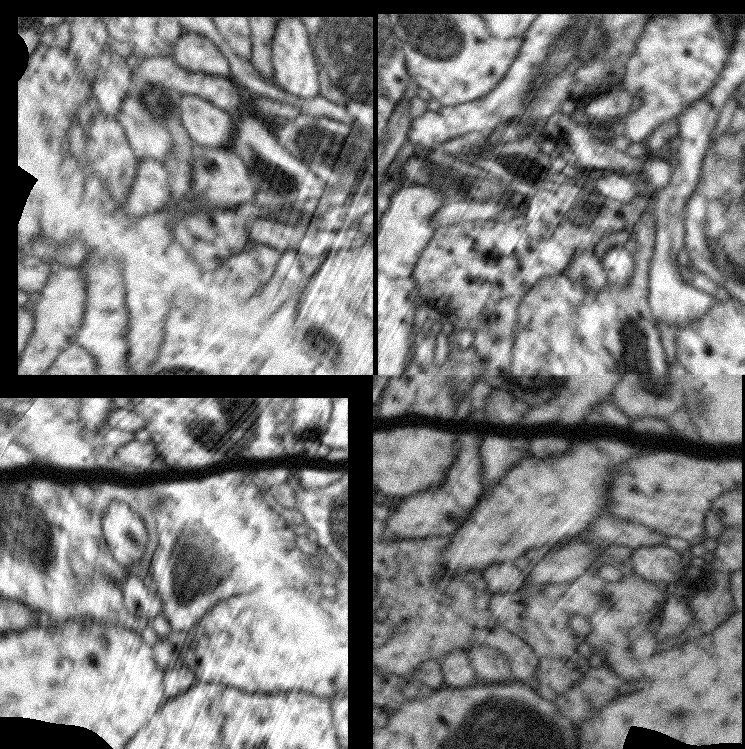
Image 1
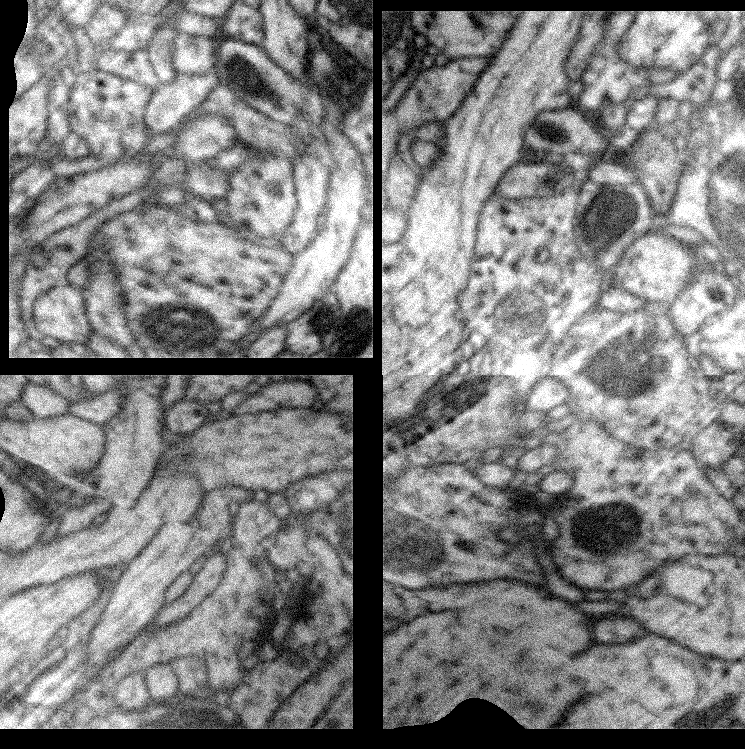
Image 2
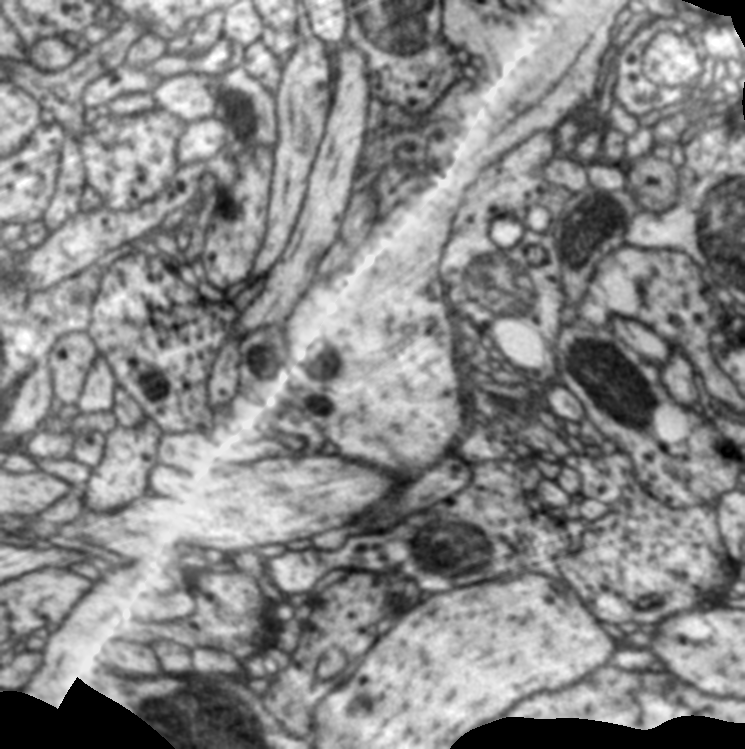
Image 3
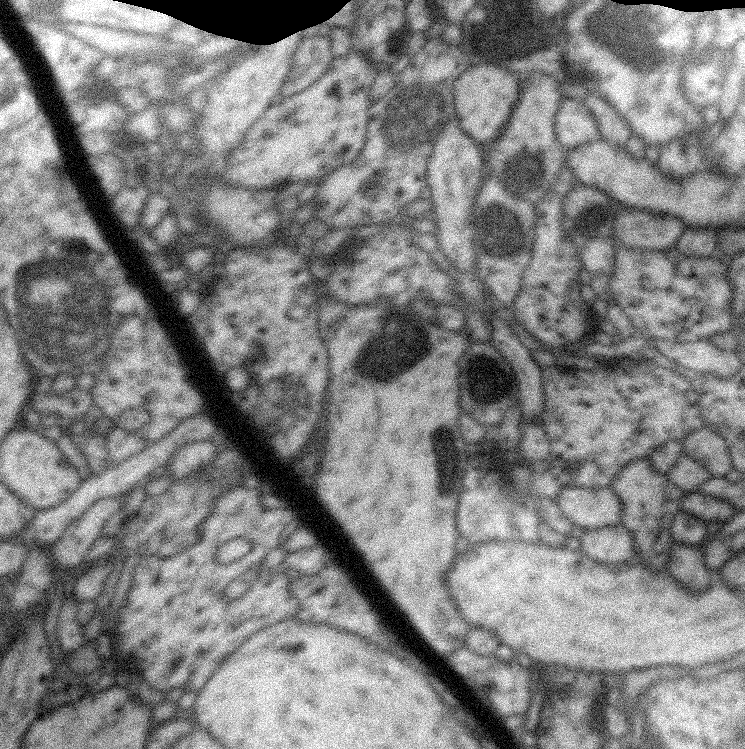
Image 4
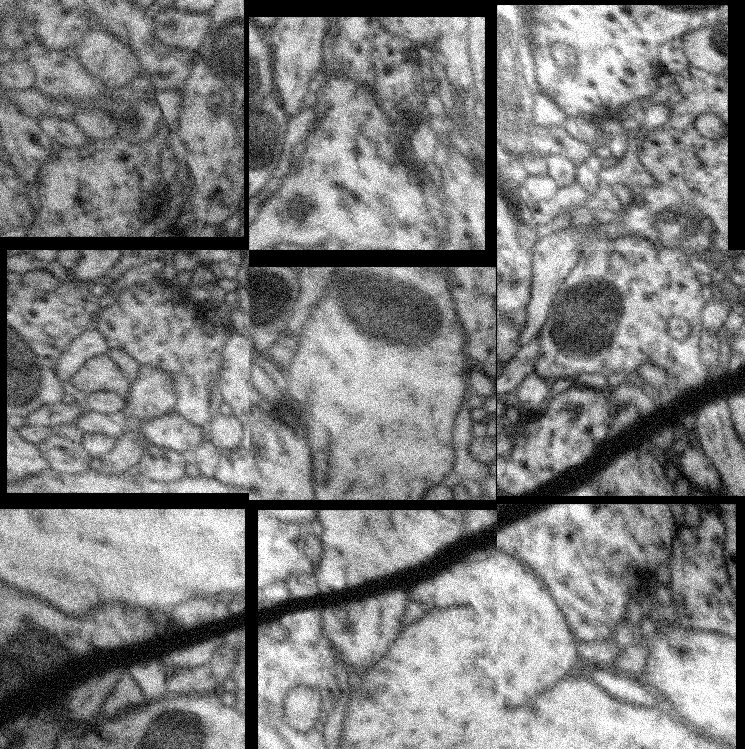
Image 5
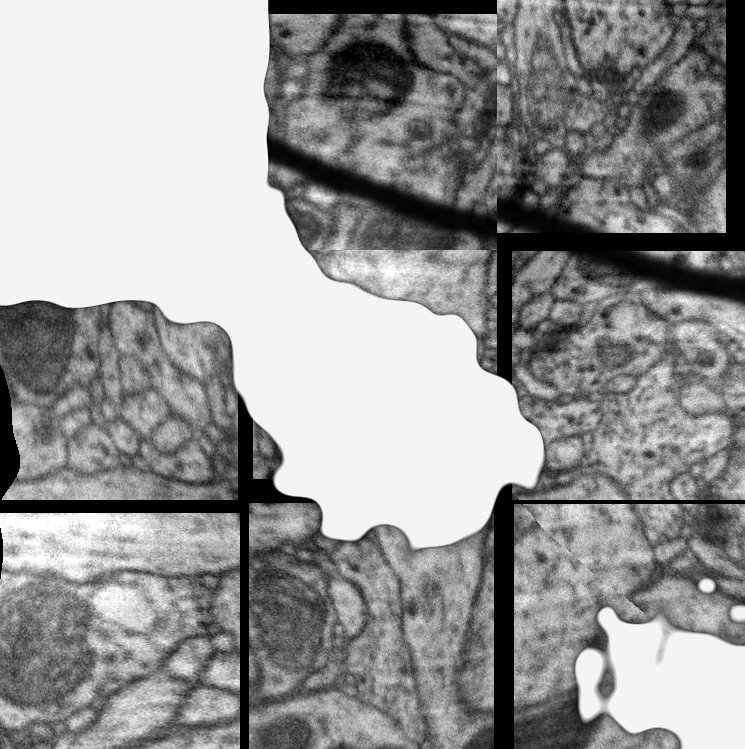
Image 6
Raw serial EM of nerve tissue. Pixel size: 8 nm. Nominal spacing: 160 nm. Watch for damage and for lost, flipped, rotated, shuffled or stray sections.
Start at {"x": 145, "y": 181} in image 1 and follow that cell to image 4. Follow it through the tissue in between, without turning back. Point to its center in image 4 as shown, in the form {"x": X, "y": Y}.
{"x": 596, "y": 256}

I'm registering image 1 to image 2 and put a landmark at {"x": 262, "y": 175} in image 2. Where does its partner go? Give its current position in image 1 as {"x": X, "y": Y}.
{"x": 248, "y": 238}

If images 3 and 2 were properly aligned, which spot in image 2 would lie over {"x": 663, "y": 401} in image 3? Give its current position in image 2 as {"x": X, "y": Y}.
{"x": 655, "y": 373}

